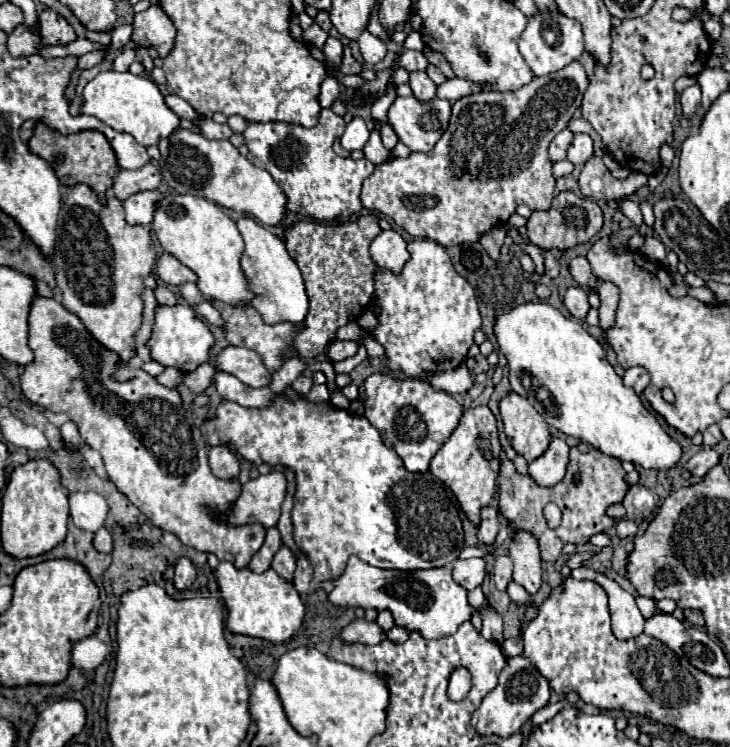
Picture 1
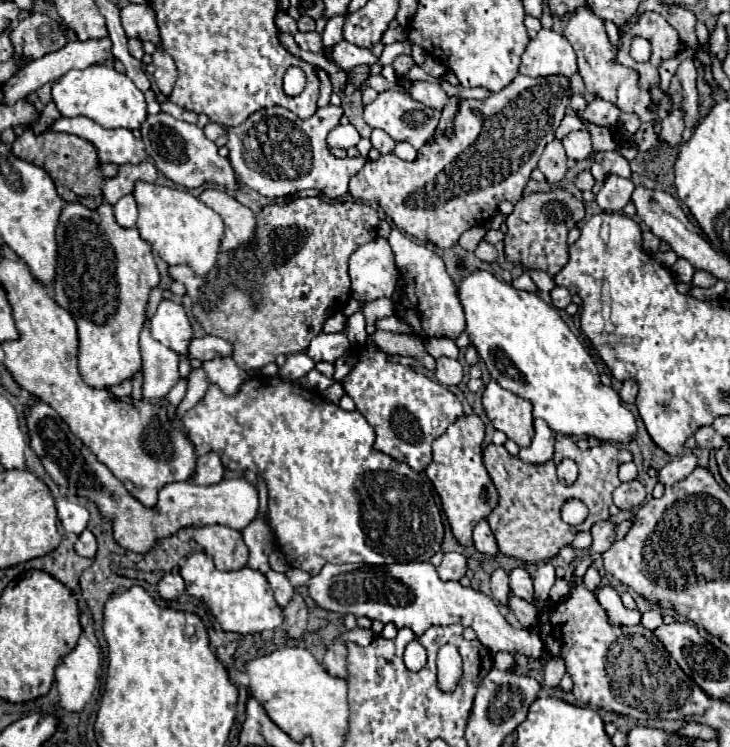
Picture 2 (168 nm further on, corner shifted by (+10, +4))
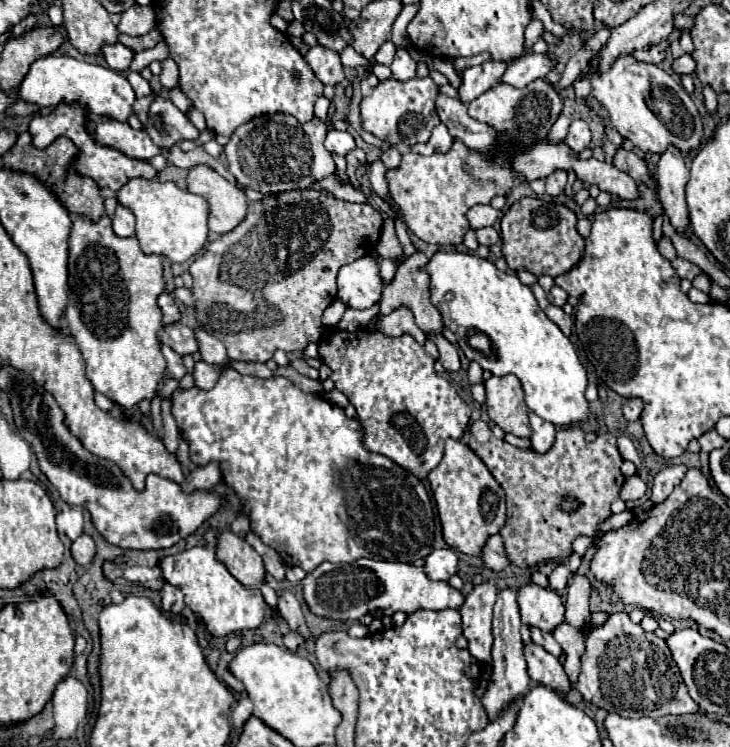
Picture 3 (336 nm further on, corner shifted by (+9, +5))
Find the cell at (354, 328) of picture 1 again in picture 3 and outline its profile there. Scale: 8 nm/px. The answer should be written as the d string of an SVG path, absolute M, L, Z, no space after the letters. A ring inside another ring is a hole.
M397 307L391 315L375 316L371 320L379 331L383 331L387 337L401 337L403 333L411 335L419 345L425 343L425 333L415 325L413 313L409 307Z

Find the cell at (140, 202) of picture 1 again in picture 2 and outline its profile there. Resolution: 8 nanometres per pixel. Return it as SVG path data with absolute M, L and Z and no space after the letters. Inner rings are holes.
M128 194L124 198L120 198L114 206L114 216L116 216L116 222L124 228L132 228L136 226L136 216L138 216L138 210L136 210L136 202L134 202L134 196Z

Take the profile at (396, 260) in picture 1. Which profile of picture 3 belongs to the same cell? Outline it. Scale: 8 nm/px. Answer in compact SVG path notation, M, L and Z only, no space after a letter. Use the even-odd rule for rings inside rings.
M363 255L339 269L337 297L353 309L373 307L383 293L383 279L379 275L379 261L373 255Z

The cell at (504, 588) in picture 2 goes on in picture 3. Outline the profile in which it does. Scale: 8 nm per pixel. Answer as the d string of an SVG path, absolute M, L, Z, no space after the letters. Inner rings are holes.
M503 589L499 591L497 603L495 603L495 615L493 615L493 675L491 675L491 683L485 691L485 695L481 697L483 707L489 715L489 719L495 719L497 713L511 701L511 699L523 699L523 693L527 691L531 679L527 673L527 665L525 665L525 657L523 657L523 641L519 635L519 627L521 627L521 617L519 617L519 607L517 607L517 599L515 599L515 591L511 589Z

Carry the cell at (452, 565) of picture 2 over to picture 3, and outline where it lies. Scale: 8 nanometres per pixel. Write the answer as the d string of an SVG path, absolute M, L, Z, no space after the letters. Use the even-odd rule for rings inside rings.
M451 547L445 549L437 549L433 553L429 553L425 557L425 573L433 579L433 581L449 581L451 575L457 573L457 555Z

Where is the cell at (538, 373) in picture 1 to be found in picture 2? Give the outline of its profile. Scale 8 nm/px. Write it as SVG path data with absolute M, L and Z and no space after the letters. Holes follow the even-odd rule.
M474 270L458 284L458 298L466 314L466 332L478 356L484 360L490 376L506 390L532 402L534 418L546 420L546 424L560 434L568 436L594 436L604 442L630 442L636 432L636 420L632 412L622 404L620 396L600 384L600 376L594 360L584 350L580 340L570 332L558 312L548 306L540 296L516 290L512 284L498 280L488 270Z

